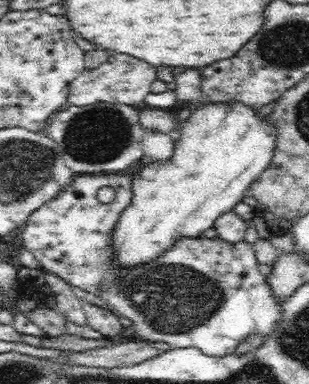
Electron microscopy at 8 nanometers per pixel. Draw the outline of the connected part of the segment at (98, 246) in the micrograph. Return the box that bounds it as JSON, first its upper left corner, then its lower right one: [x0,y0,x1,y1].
[22,169,282,357]

